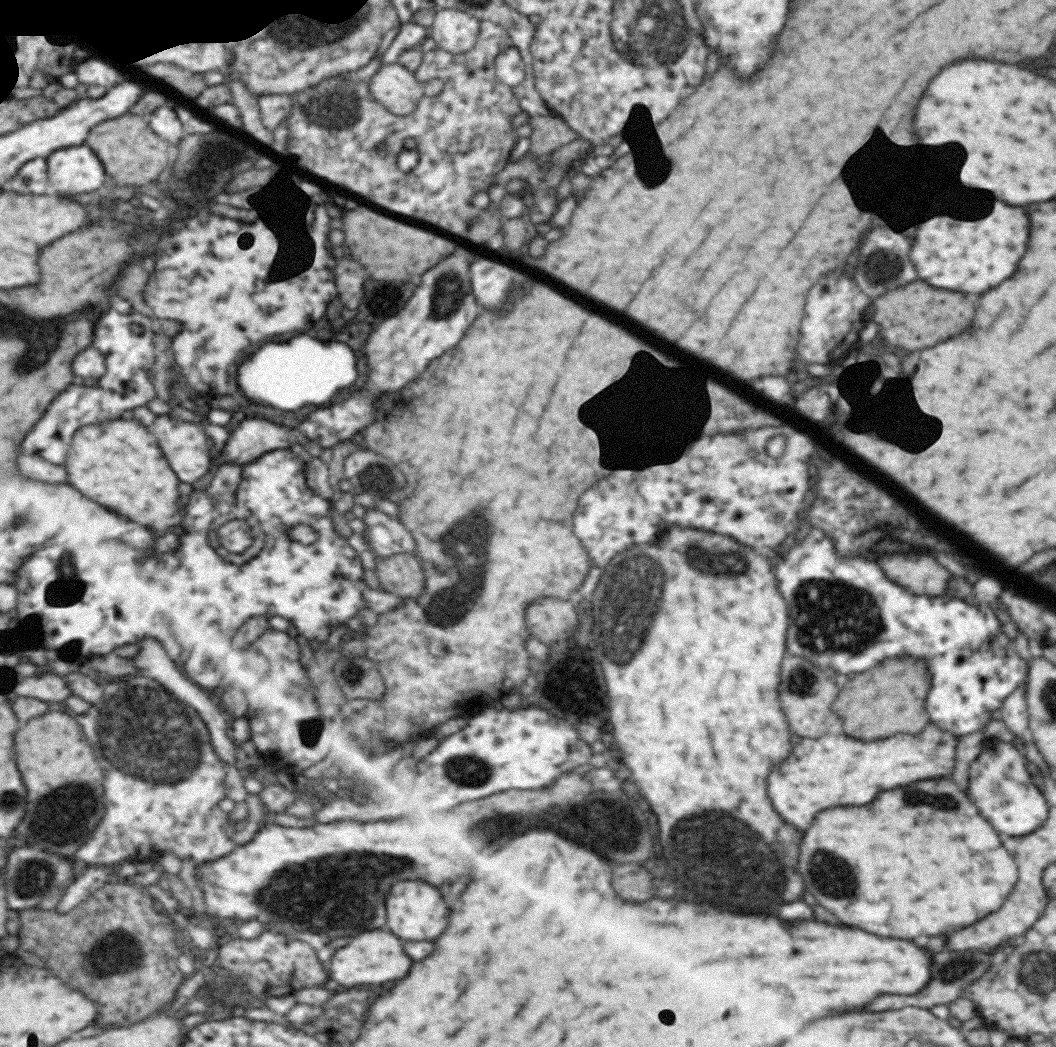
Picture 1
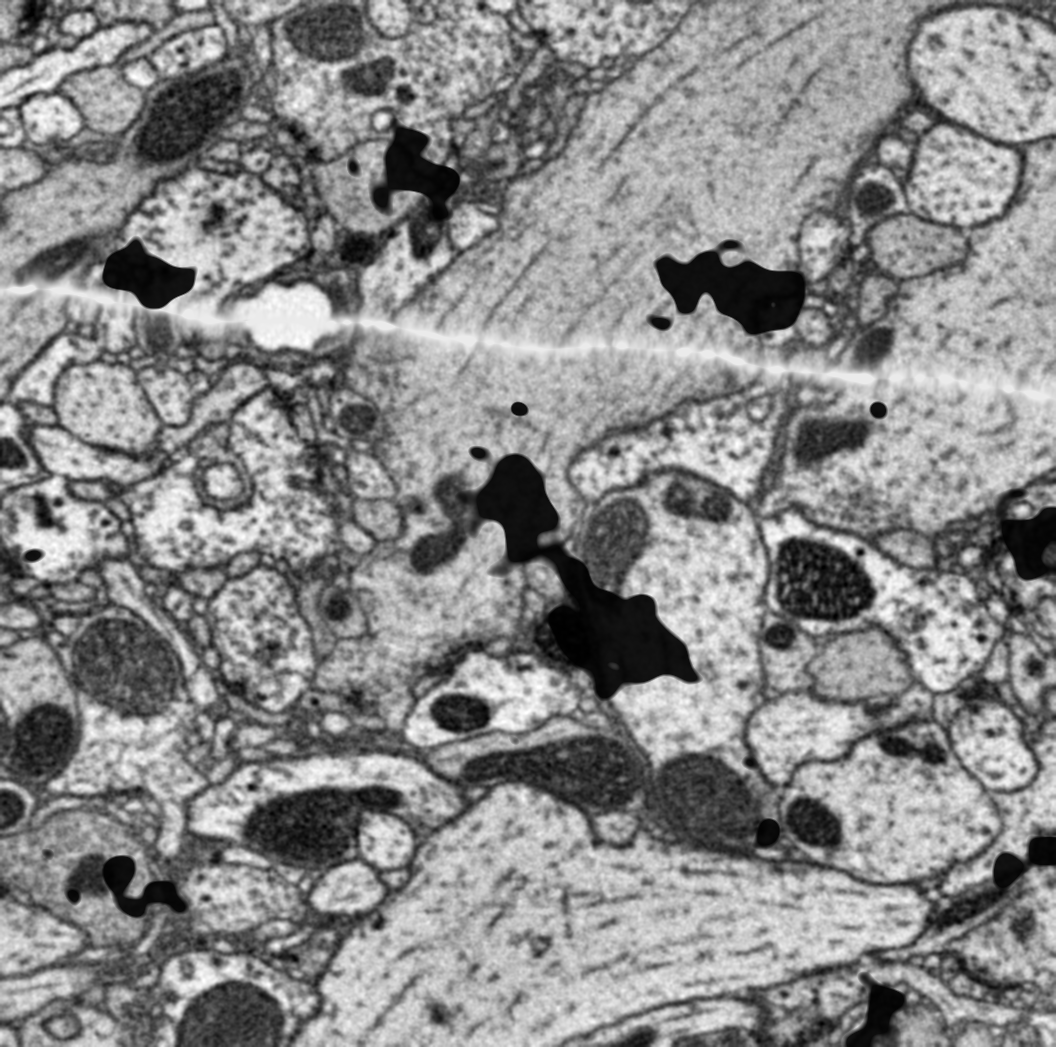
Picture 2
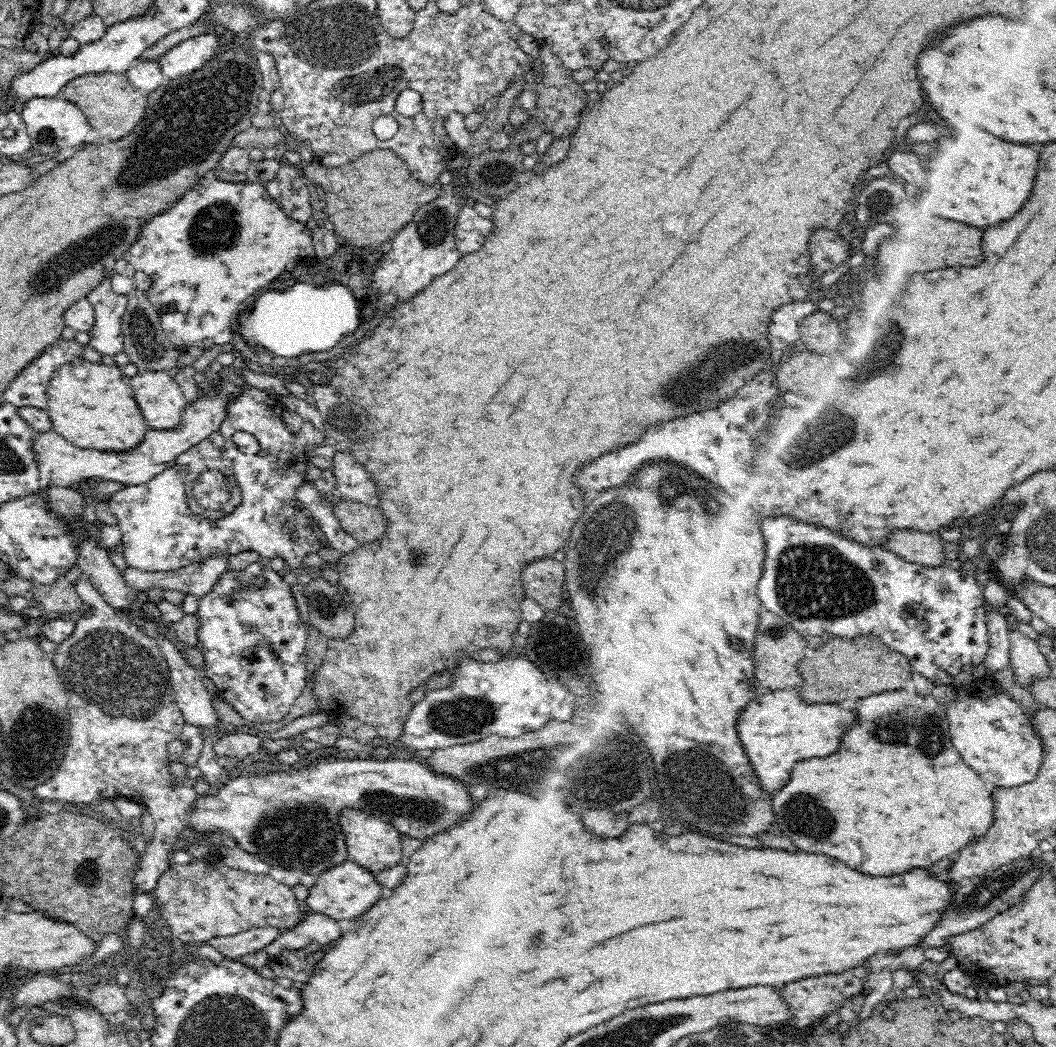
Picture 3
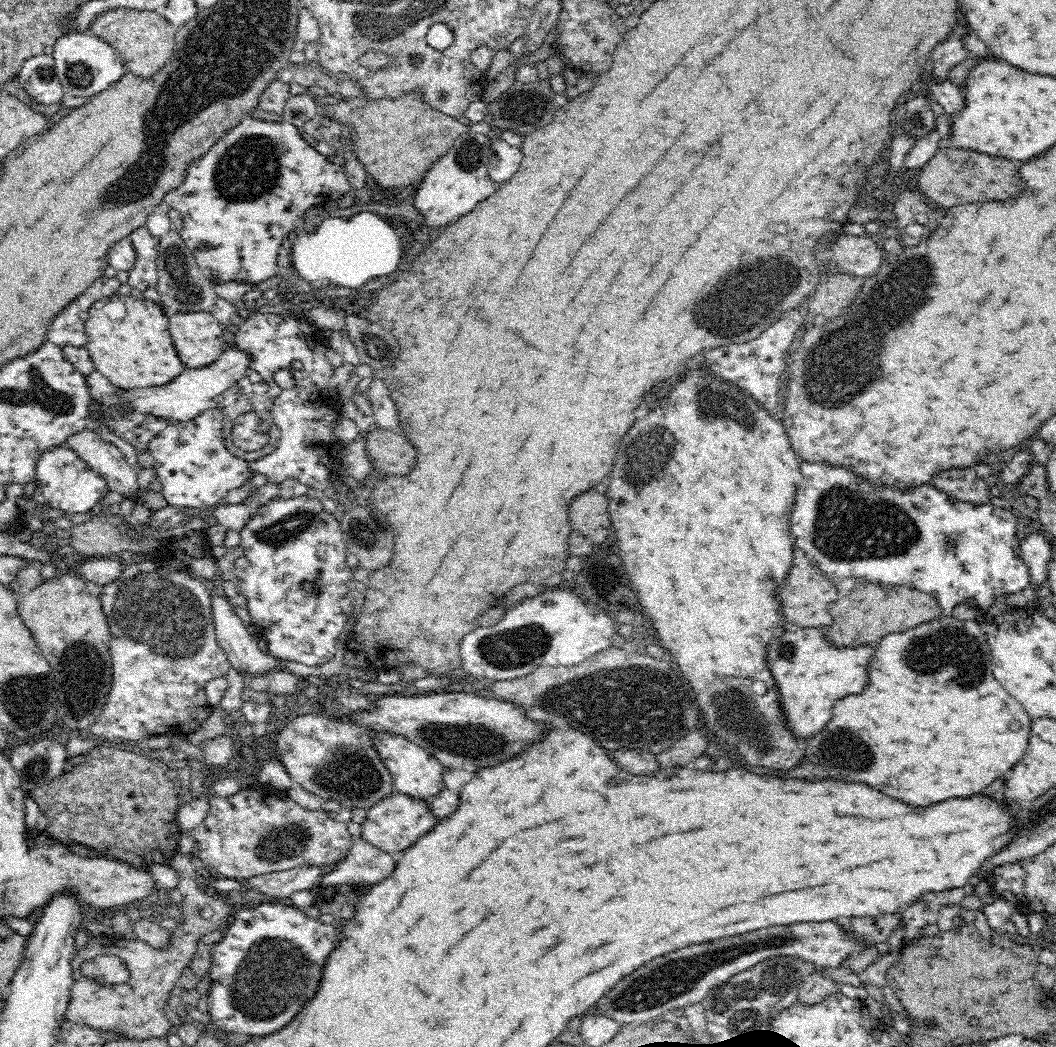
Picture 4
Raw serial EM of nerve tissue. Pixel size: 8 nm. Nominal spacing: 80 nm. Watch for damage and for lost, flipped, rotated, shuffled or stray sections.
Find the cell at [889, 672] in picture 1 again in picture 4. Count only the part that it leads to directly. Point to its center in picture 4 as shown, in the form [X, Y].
[871, 611]

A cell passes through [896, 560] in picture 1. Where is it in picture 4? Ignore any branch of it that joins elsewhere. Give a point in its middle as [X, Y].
[963, 483]

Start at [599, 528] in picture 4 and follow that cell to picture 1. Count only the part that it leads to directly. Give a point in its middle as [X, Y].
[545, 619]

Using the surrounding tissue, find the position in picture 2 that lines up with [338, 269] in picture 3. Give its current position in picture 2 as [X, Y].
[335, 263]

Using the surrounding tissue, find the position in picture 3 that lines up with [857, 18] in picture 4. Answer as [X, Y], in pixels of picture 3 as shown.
[827, 94]

